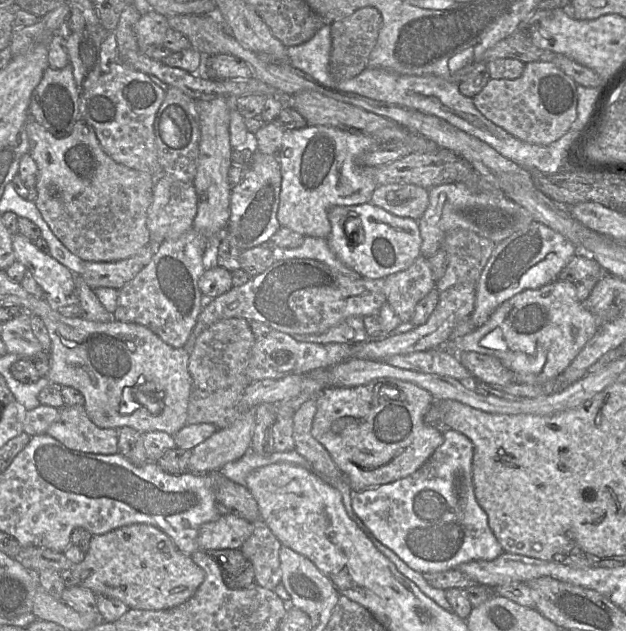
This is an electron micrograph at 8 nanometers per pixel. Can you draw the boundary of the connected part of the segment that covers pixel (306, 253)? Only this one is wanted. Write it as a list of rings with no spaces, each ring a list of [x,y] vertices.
[[[305,237],[302,245],[294,249],[272,246],[272,253],[275,261],[292,258],[313,259],[325,263],[350,279],[358,280],[362,277],[359,273],[343,264],[330,250],[327,241],[323,238]]]

